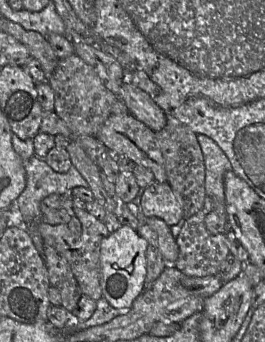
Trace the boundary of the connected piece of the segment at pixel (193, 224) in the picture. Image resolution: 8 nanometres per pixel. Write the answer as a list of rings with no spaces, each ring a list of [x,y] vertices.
[[[205,210],[189,217],[176,238],[179,256],[175,266],[192,277],[215,276],[230,254],[225,234],[211,234],[205,226]]]

